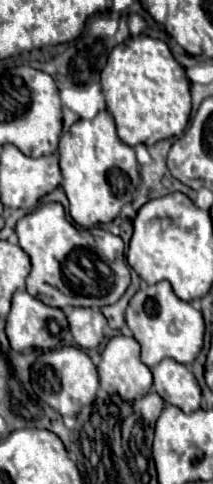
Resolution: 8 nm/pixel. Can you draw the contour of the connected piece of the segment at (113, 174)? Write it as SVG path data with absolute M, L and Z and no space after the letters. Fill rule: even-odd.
M99 112L93 120L77 120L69 134L59 142L59 164L63 182L61 188L69 198L69 214L79 226L95 226L111 222L121 208L133 200L139 182L139 166L131 146L123 144L115 130L115 120L109 112Z

